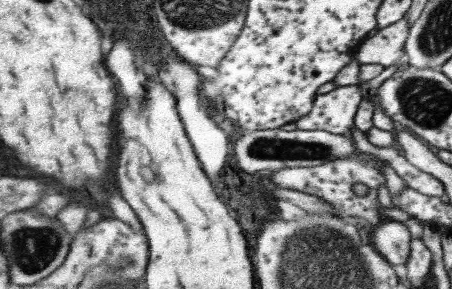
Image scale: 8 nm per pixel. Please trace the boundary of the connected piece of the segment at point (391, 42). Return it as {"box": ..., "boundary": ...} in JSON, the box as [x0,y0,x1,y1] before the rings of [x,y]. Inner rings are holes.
{"box":[355,18,408,67],"boundary":[[[407,18],[377,30],[359,45],[355,59],[361,64],[377,64],[387,67],[397,61],[405,63],[403,44],[408,34]]]}

